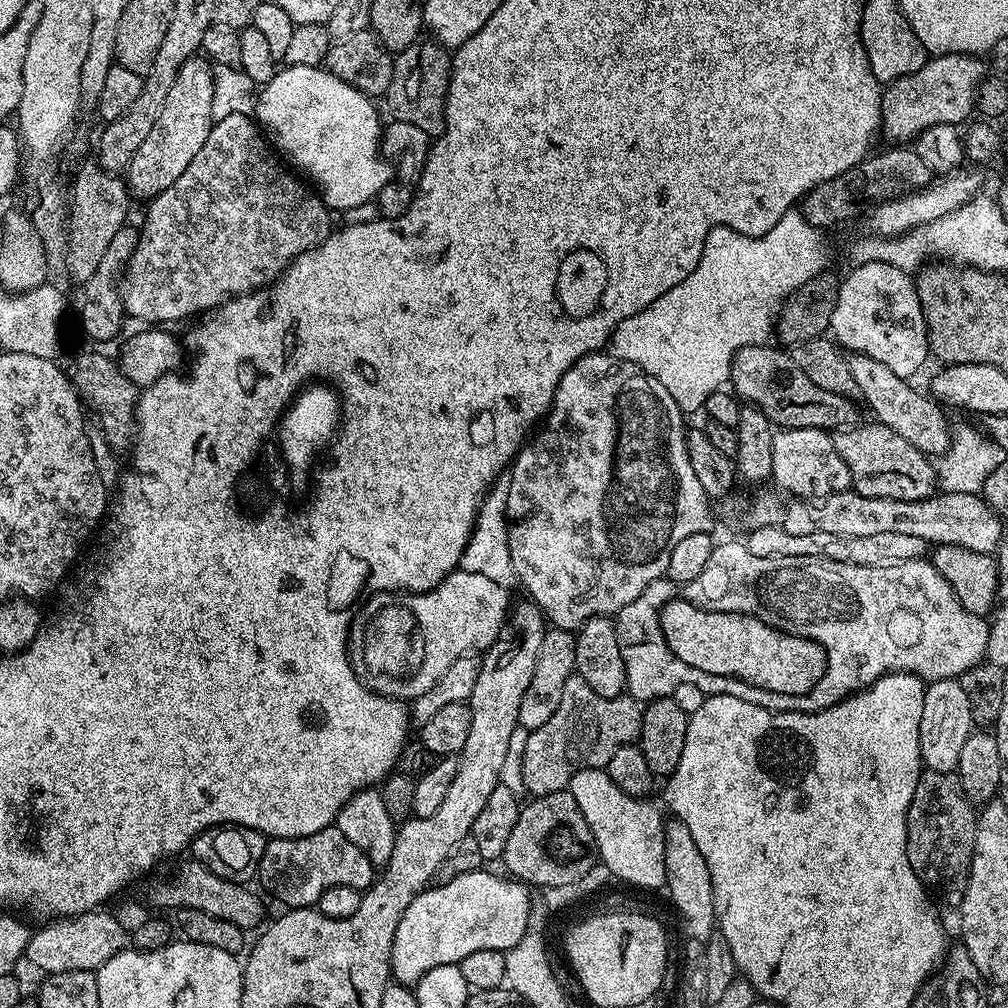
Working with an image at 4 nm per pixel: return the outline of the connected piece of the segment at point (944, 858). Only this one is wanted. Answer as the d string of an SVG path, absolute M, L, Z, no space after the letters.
M921 771L908 811L906 854L914 874L918 874L925 888L952 906L958 906L966 894L977 815L977 809L966 798L955 772Z

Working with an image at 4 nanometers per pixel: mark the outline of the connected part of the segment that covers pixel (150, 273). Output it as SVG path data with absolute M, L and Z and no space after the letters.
M230 114L230 118L215 121L210 130L210 138L206 138L202 150L198 150L198 154L194 154L190 166L186 166L186 171L174 181L174 186L166 186L166 190L162 190L162 194L152 197L147 205L147 208L149 207L148 213L144 216L144 228L139 229L140 241L138 246L134 250L130 262L124 267L118 281L118 294L124 303L125 313L131 319L133 316L136 320L148 320L144 322L152 326L168 326L171 320L184 320L187 316L192 315L192 317L195 317L197 314L203 314L217 308L224 301L231 300L233 296L241 296L254 291L256 288L263 288L264 285L272 283L298 254L318 246L326 239L329 232L333 231L333 213L328 205L320 199L319 195L303 179L300 179L301 181L295 180L291 176L293 173L281 163L277 153L270 147L269 141L267 140L267 144L260 137L260 134L262 134L261 129L251 115Z

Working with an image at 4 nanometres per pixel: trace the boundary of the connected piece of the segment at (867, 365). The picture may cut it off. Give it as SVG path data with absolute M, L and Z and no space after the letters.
M852 354L847 357L847 361L850 374L856 383L857 393L861 397L864 395L869 410L876 415L873 417L879 423L886 425L890 430L894 430L894 434L906 438L906 442L910 442L910 446L914 446L929 458L940 458L945 455L949 445L950 423L948 424L947 418L944 417L945 409L931 395L925 394L923 396L918 389L911 388L908 385L911 383L905 377L894 374L894 370L882 366L882 362L874 362L874 358Z

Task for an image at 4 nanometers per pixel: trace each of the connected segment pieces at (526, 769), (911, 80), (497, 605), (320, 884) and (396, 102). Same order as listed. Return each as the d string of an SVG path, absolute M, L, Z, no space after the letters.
M573 674L562 686L558 710L542 726L531 729L522 754L524 786L533 797L554 794L567 789L572 776L583 768L607 769L614 750L633 743L640 734L642 708L631 696L602 698L594 694L581 676Z
M946 54L945 56L932 56L914 74L906 74L906 78L898 78L894 83L887 85L882 92L882 114L880 127L883 135L888 135L892 142L912 142L930 126L939 124L963 125L962 122L974 112L976 102L976 88L986 76L985 61L979 56L966 54Z
M457 570L428 592L378 592L369 595L355 609L348 629L348 659L352 661L354 674L370 691L380 696L405 702L418 699L434 686L434 682L438 682L438 678L442 678L442 674L446 674L453 662L458 662L458 658L475 653L475 648L487 650L495 640L501 639L510 615L508 591L505 585L490 582L490 578L482 578L482 574Z
M334 826L302 838L269 839L264 845L258 869L261 886L289 909L315 906L330 886L354 886L367 890L373 879L374 866L370 858L366 858L364 851L354 846L354 842Z
M421 38L406 46L406 50L395 53L386 93L391 119L410 122L410 126L418 126L429 138L440 136L446 126L446 98L451 77L452 56L449 49L437 44L435 39Z

